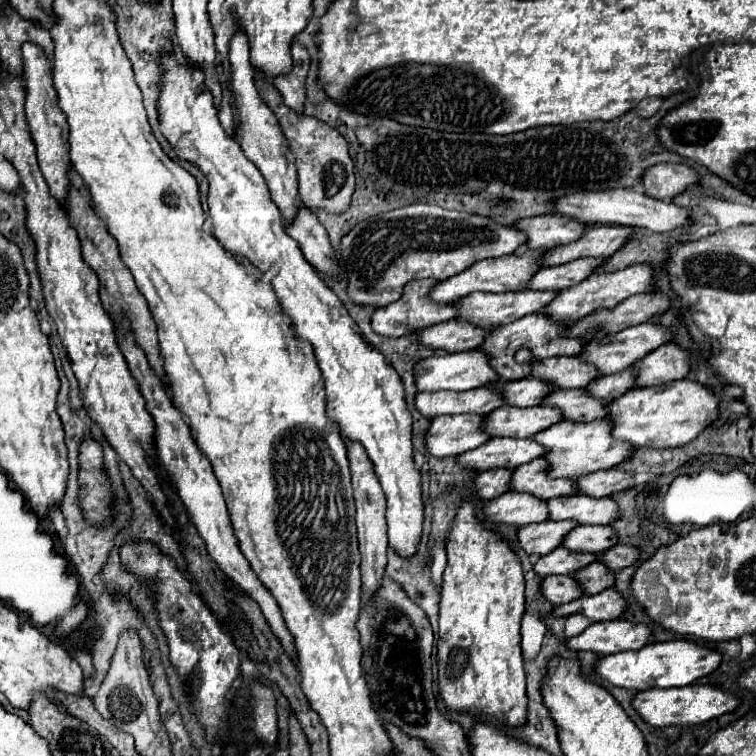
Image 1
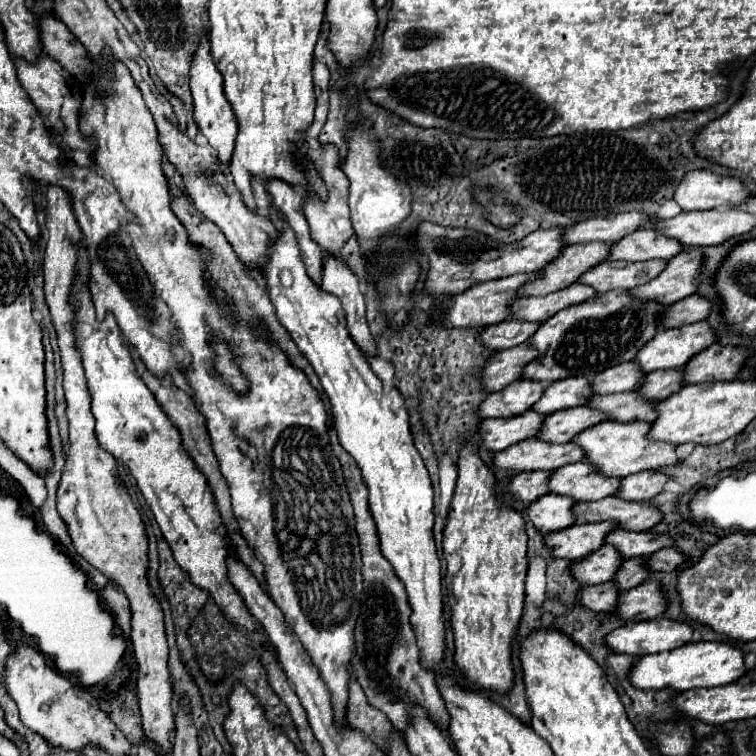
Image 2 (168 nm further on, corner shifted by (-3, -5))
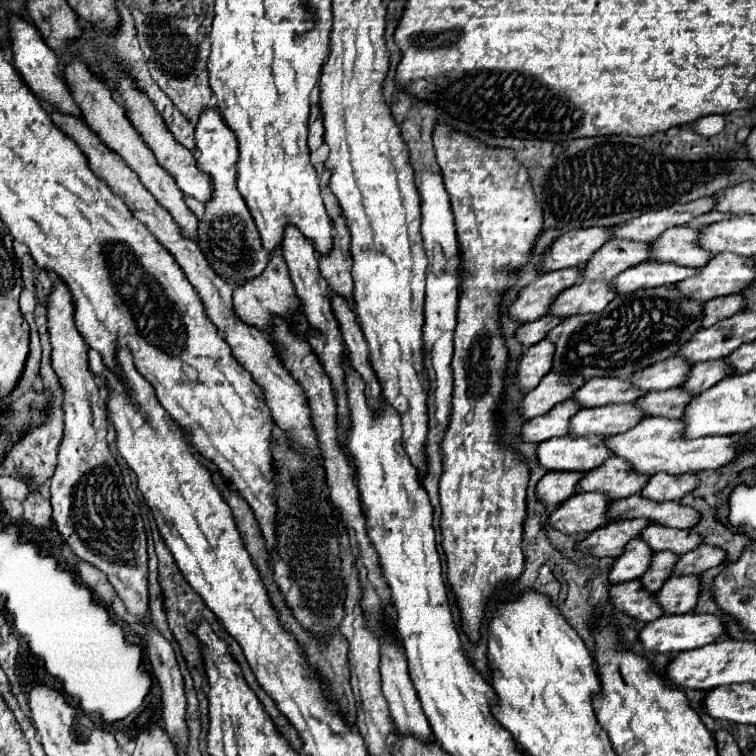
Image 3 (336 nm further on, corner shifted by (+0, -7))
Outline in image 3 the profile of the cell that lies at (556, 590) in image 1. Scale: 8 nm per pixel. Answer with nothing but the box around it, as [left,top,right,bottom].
[609,580,663,622]

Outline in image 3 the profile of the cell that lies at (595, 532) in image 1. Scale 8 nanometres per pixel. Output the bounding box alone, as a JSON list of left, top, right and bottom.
[641,524,701,554]

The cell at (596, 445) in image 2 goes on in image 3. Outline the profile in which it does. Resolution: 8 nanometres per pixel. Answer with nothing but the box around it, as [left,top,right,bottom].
[603,418,743,474]

